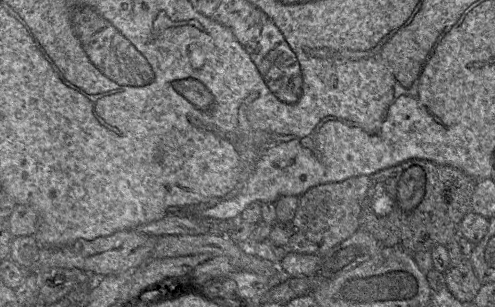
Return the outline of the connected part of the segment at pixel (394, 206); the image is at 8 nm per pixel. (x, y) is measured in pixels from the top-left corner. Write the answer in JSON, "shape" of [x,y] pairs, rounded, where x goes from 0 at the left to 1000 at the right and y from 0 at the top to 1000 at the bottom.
{"shape":[[[830,518],[747,577],[747,606],[731,661],[727,743],[745,756],[772,805],[804,808],[834,834],[846,818],[871,818],[883,798],[901,801],[923,772],[931,717],[954,687],[954,635],[964,586],[919,544],[861,518]]]}

